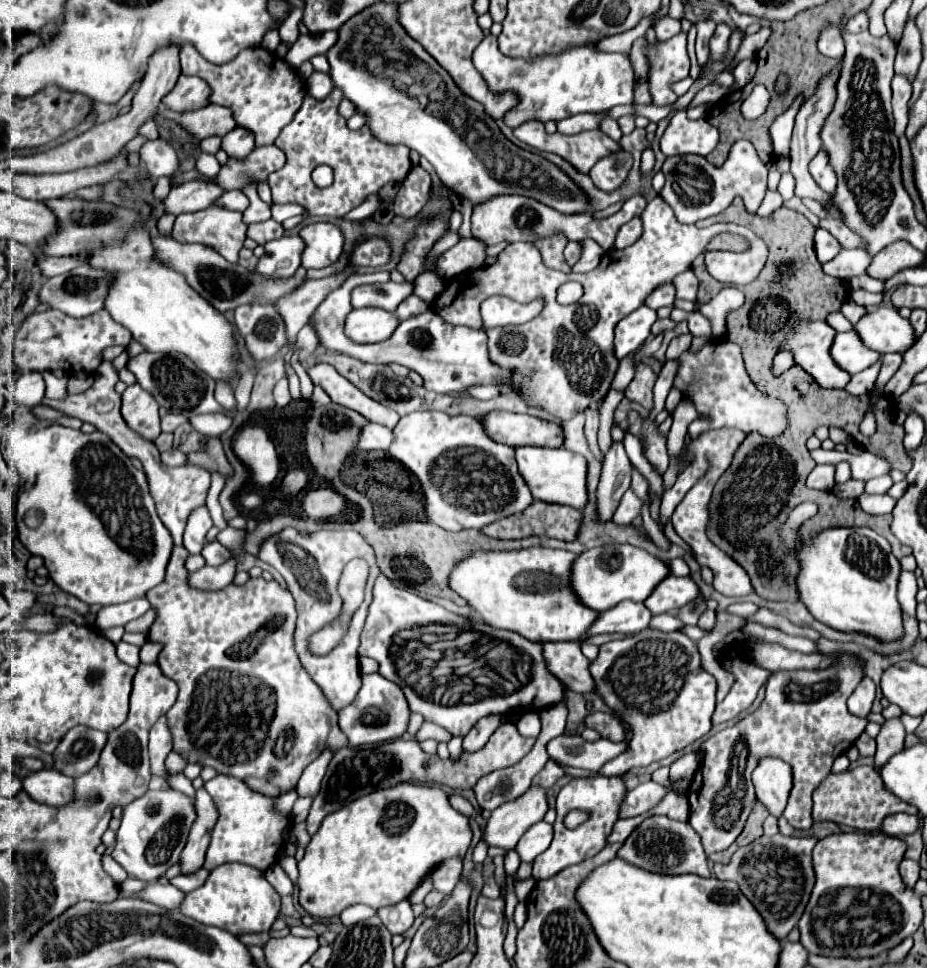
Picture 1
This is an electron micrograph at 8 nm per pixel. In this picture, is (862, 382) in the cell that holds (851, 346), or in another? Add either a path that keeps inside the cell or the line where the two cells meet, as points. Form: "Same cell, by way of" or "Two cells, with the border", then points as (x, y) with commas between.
Two cells, with the border (850, 376), (856, 375), (857, 373), (860, 373), (861, 371), (867, 369), (867, 367), (874, 365), (879, 360), (880, 354)

